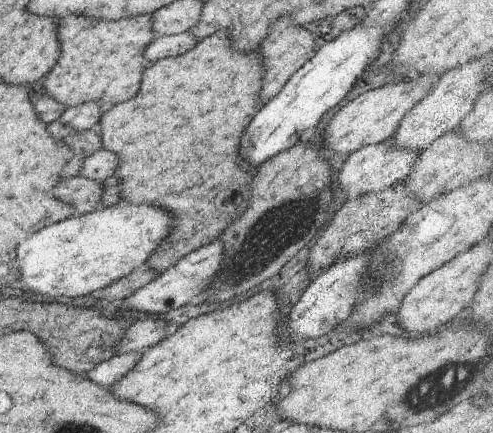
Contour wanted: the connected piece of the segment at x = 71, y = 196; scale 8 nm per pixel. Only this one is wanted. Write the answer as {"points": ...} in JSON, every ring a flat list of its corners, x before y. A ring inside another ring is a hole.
{"points":[[83,176,65,178,53,188,53,196,61,202,67,202,79,209,80,212,91,212,104,209,102,204,103,182,89,180]]}

